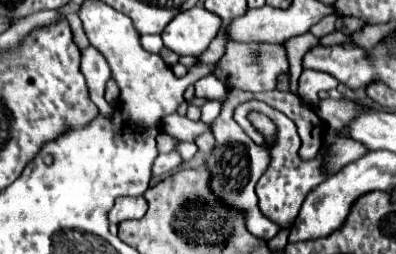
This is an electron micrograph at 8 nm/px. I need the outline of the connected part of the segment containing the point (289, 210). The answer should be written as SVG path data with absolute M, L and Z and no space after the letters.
M248 100L248 102L240 104L240 106L234 110L234 120L242 126L242 130L244 130L257 145L264 145L264 138L262 138L262 134L246 120L246 112L250 112L250 110L256 110L256 112L262 112L262 114L270 116L270 118L276 122L276 126L278 126L278 138L276 138L276 142L274 142L272 148L270 148L272 162L270 162L266 174L258 180L258 184L256 184L256 194L258 194L258 208L262 210L262 214L264 214L266 218L270 218L272 222L276 222L276 224L284 230L284 228L290 228L290 226L294 224L294 220L296 220L296 216L298 216L298 212L300 212L300 206L302 206L306 194L308 194L310 190L314 190L318 184L322 184L326 178L330 178L330 174L328 174L326 168L324 168L324 158L326 158L326 152L328 152L328 150L324 148L324 150L318 152L318 156L312 158L312 160L302 160L302 158L298 156L300 142L298 142L298 132L296 132L294 122L292 122L288 116L284 116L280 110L274 110L272 106L268 106L266 102Z

